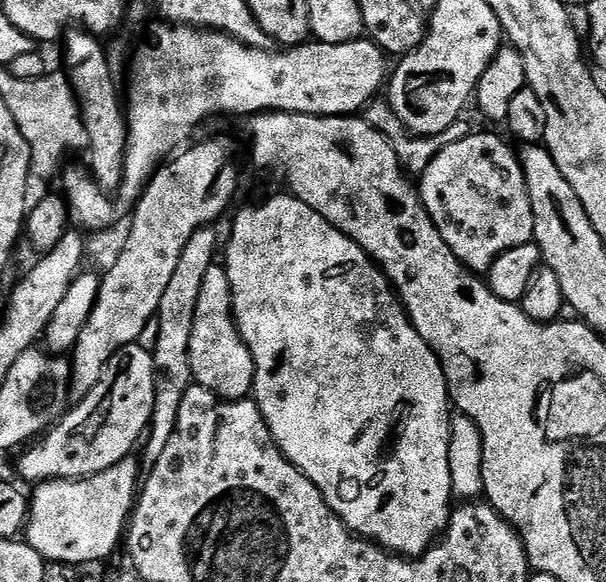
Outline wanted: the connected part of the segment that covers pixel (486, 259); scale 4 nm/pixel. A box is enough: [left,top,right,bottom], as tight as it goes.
[418,131,534,275]

